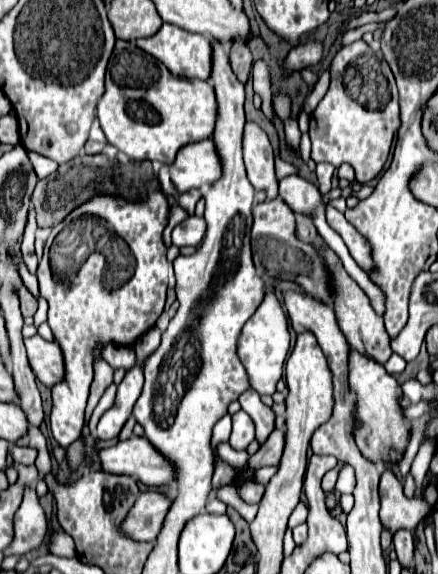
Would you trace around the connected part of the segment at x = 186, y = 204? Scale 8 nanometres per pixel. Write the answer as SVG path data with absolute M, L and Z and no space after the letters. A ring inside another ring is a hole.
M190 189L188 193L178 197L178 205L182 205L190 215L194 215L194 207L200 197L202 197L202 189Z

